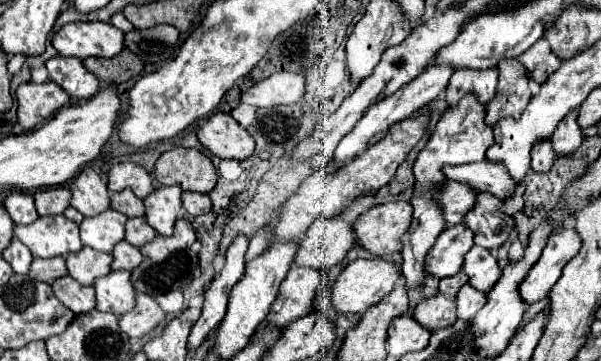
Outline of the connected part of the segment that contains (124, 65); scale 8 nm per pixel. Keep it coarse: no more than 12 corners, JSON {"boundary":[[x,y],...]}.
{"boundary":[[123,49],[111,59],[83,61],[101,83],[125,83],[143,73],[143,61]]}

